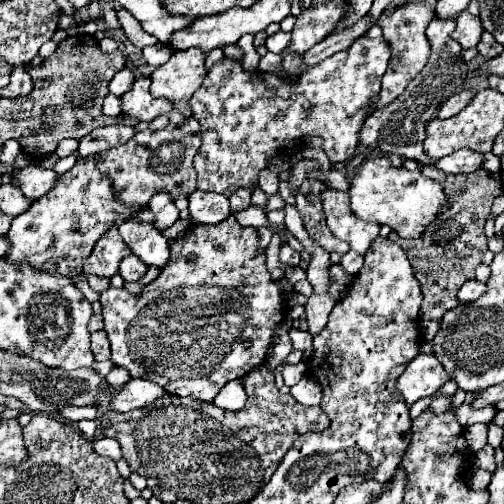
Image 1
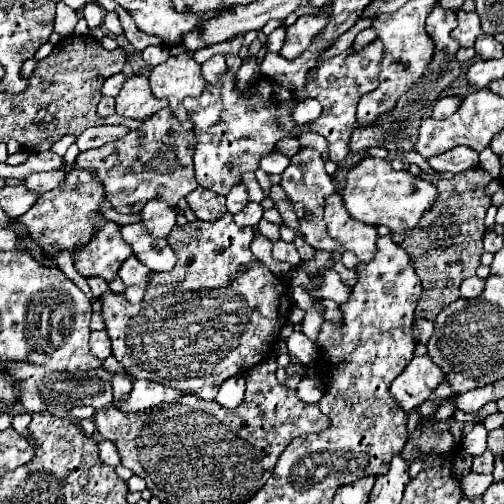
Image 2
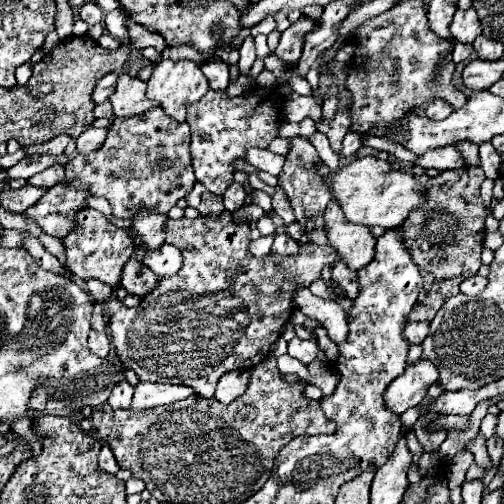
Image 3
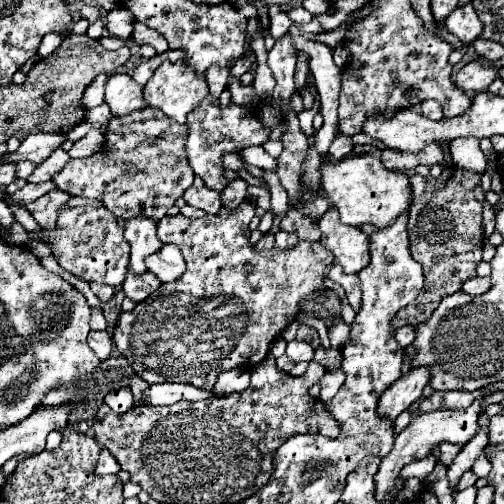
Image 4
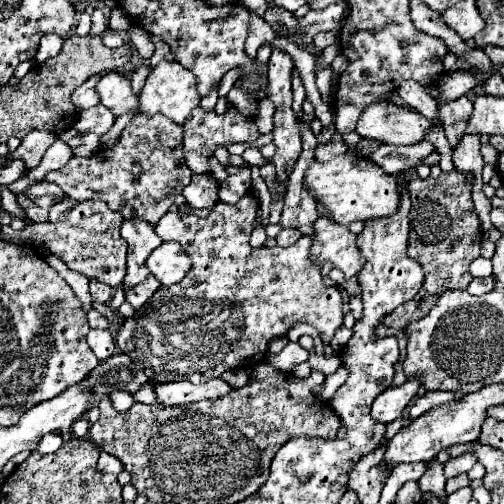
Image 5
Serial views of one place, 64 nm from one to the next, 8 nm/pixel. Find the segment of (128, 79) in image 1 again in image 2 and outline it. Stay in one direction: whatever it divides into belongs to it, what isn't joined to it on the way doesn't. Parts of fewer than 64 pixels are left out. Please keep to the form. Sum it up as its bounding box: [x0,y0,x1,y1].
[102,72,126,96]

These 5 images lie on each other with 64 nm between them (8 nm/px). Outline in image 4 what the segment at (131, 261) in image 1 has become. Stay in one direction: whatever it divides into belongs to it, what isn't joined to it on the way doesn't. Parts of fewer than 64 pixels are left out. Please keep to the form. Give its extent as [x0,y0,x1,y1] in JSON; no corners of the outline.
[122,272,160,302]

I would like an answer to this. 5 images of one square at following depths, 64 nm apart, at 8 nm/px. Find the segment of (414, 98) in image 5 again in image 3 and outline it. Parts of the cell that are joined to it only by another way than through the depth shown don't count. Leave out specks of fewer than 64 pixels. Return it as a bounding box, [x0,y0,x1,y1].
[426,100,452,120]

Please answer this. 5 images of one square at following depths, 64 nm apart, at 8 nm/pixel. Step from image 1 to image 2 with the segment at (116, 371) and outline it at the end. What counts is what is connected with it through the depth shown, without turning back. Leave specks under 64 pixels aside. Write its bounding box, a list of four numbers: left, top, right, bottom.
[112,374,132,406]

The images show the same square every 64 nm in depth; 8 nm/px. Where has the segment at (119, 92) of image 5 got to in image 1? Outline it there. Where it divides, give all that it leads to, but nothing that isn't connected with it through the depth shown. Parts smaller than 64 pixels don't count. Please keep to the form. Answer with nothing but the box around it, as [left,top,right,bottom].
[122,78,172,122]

